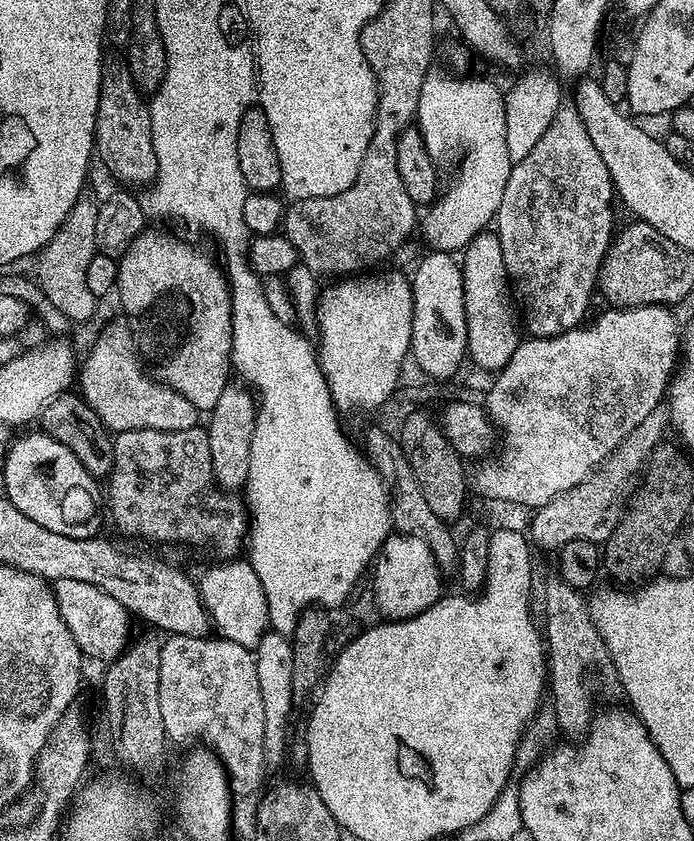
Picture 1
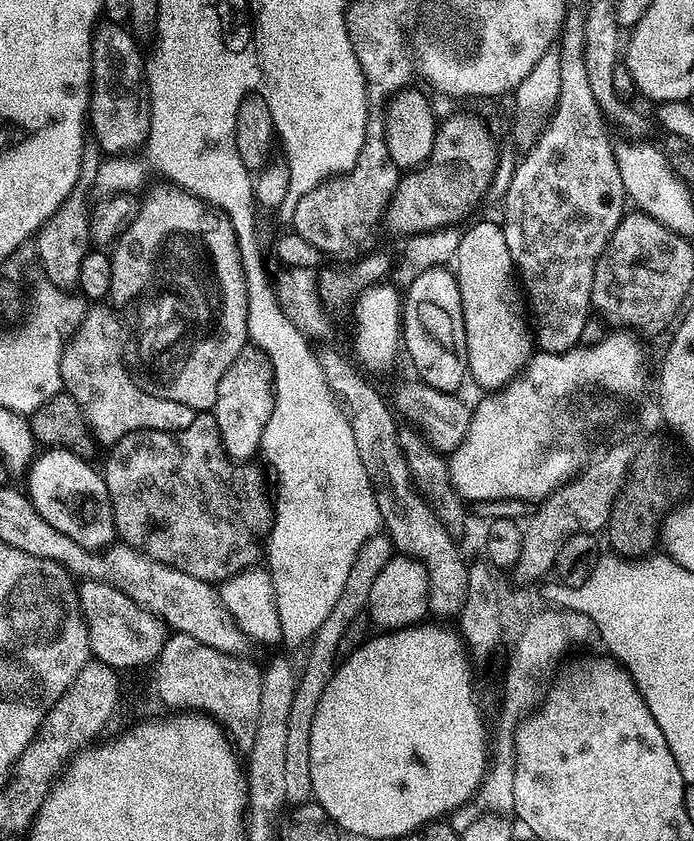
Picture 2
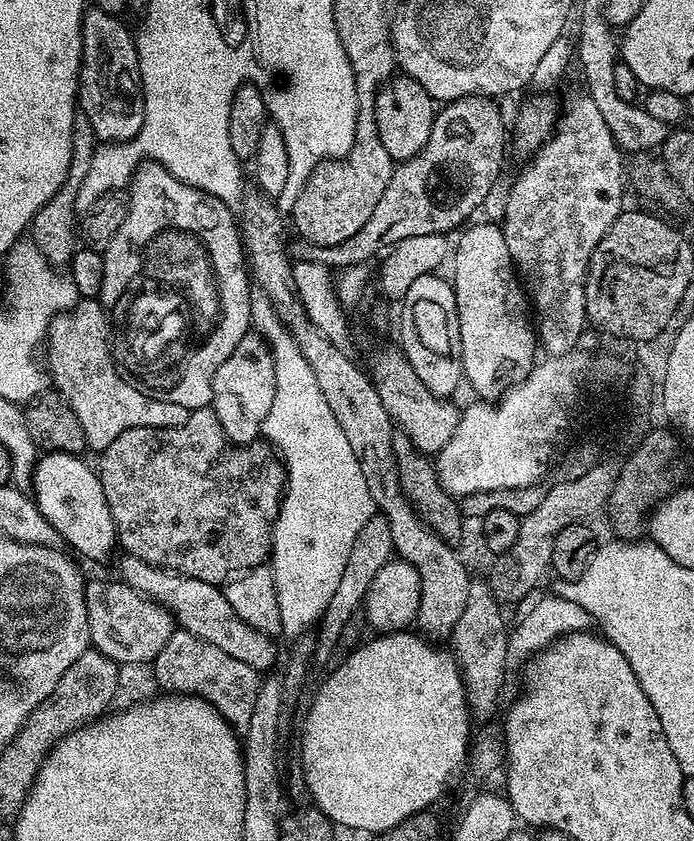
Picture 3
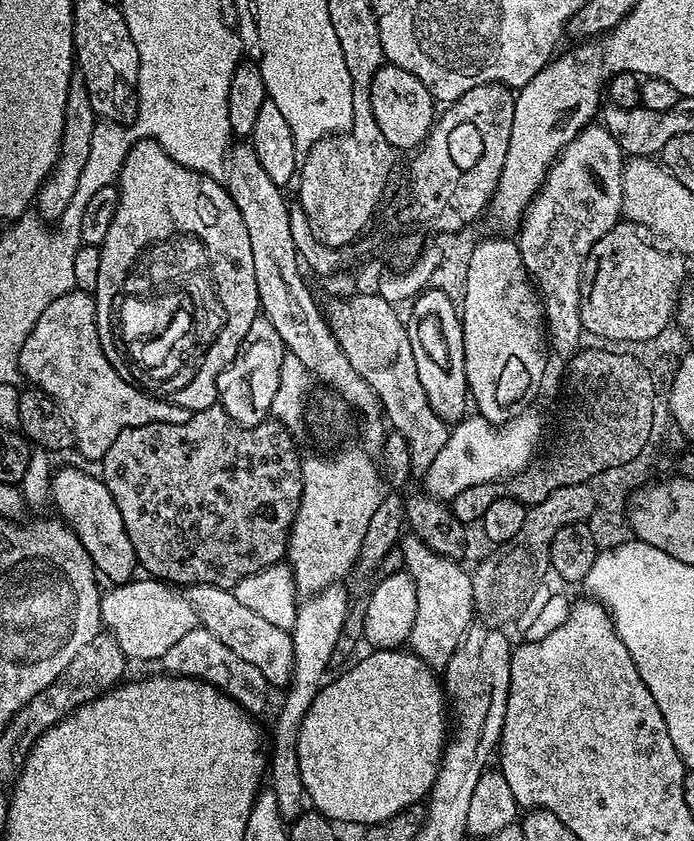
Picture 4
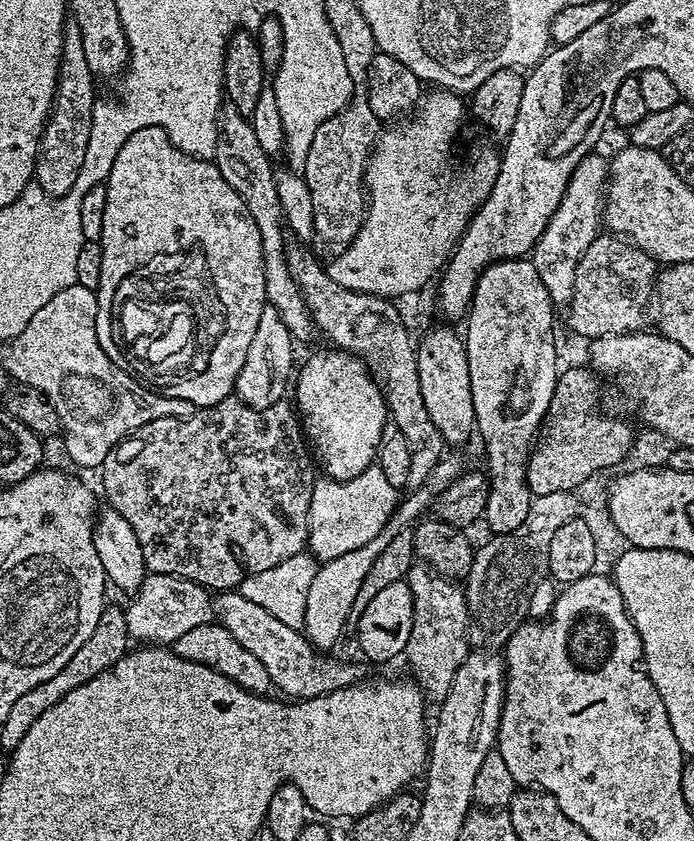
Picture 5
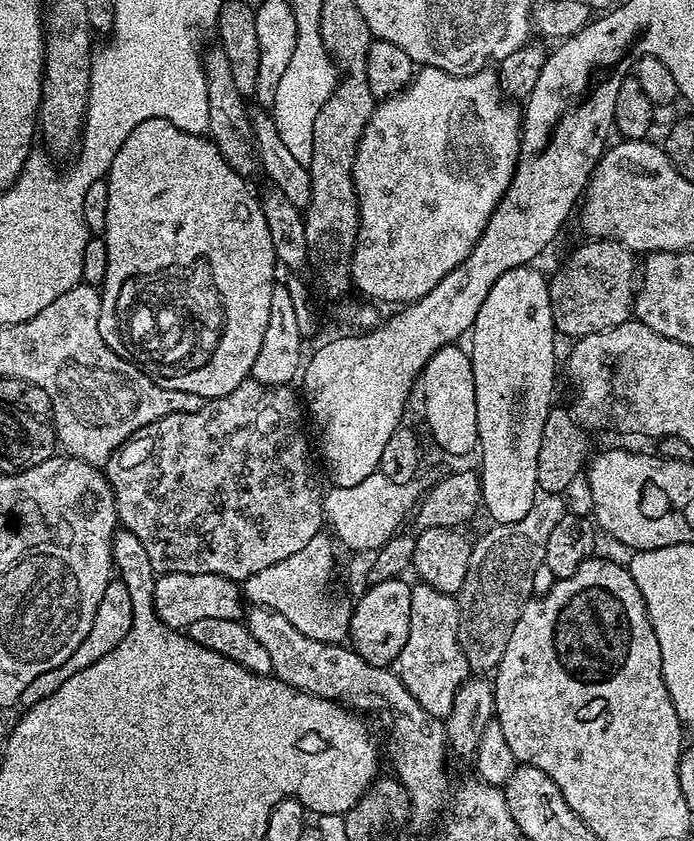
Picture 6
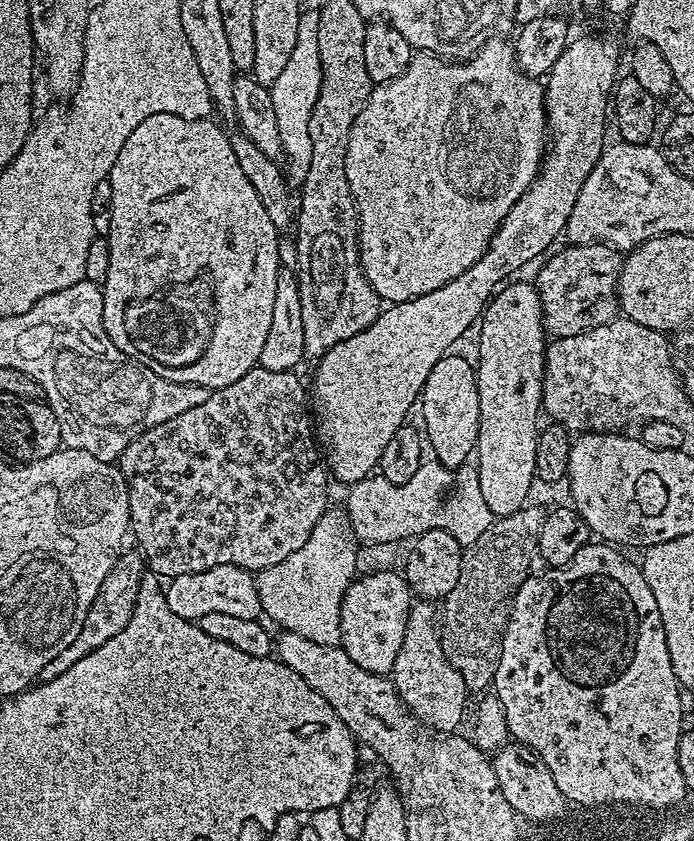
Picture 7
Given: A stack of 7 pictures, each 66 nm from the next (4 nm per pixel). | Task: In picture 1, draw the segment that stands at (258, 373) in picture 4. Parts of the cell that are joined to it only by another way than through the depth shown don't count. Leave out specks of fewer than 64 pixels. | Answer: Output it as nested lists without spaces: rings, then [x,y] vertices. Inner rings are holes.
[[[228,387],[222,394],[222,398],[218,398],[218,406],[214,406],[210,410],[209,416],[212,417],[209,418],[208,424],[206,420],[210,458],[212,459],[212,475],[215,483],[224,490],[240,490],[248,482],[250,442],[256,425],[258,400],[247,387],[239,387]]]

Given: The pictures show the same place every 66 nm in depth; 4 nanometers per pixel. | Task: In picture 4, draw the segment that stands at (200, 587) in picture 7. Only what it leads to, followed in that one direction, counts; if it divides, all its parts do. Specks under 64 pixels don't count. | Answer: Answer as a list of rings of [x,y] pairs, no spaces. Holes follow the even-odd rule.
[[[133,578],[126,584],[109,587],[100,597],[100,623],[122,646],[125,657],[132,660],[159,661],[185,634],[190,634],[198,626],[194,606],[189,602],[187,595],[179,587],[155,578]]]

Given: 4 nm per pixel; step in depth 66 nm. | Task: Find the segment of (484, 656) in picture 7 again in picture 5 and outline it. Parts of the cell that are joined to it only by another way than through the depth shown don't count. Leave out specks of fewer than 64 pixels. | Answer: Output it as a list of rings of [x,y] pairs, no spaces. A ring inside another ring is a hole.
[[[575,491],[556,494],[542,494],[535,497],[530,506],[530,514],[526,514],[526,522],[518,526],[518,530],[510,530],[501,536],[493,535],[484,545],[475,549],[473,564],[462,587],[468,603],[470,636],[473,641],[481,640],[488,650],[500,650],[508,643],[514,630],[529,619],[528,607],[532,604],[532,595],[540,584],[540,579],[548,576],[548,555],[550,554],[550,538],[554,538],[554,530],[566,522],[577,519],[581,515],[581,504]]]

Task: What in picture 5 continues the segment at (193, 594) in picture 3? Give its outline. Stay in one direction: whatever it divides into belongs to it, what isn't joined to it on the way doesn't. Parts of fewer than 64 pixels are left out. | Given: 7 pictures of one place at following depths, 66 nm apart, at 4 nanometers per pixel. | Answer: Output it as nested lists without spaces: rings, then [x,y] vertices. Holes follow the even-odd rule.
[[[224,590],[215,597],[214,612],[224,625],[250,654],[257,664],[266,666],[266,674],[272,679],[273,689],[288,698],[309,700],[311,696],[324,696],[339,688],[345,688],[361,679],[360,668],[348,660],[339,660],[335,654],[321,654],[308,641],[301,629],[278,622],[270,610],[262,610],[258,602],[250,602],[238,590]]]

